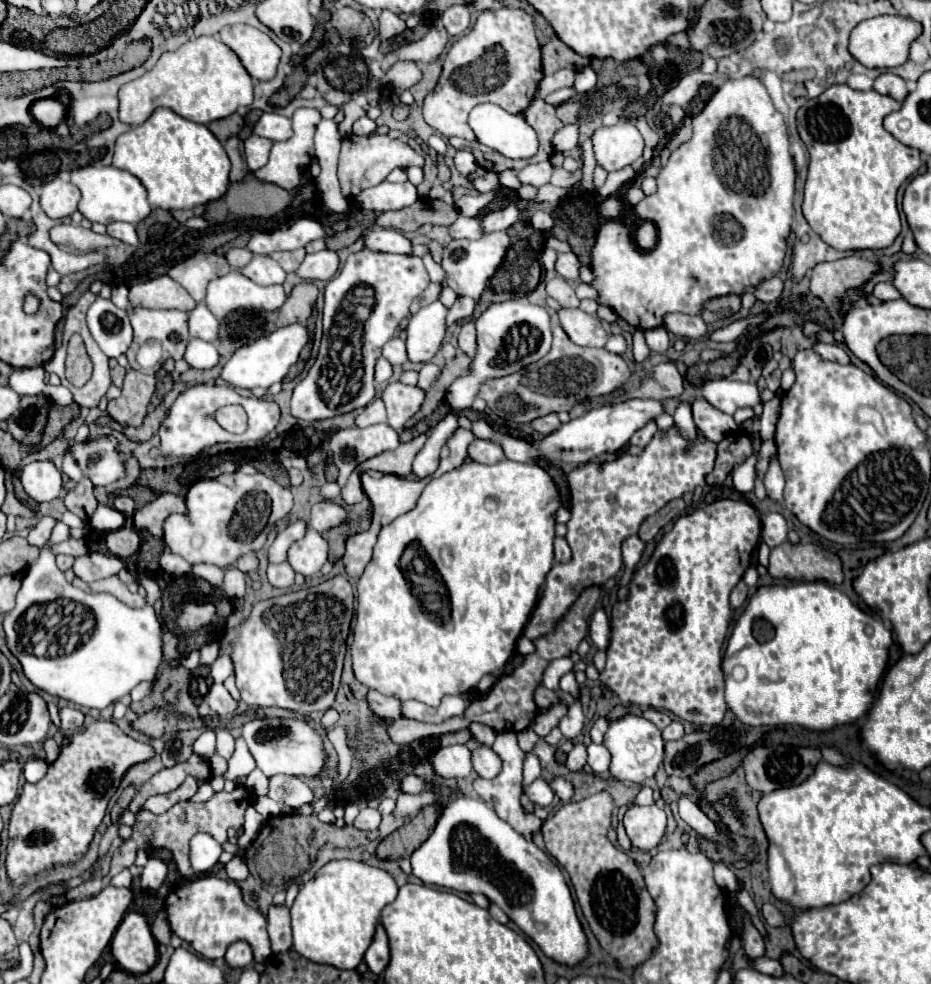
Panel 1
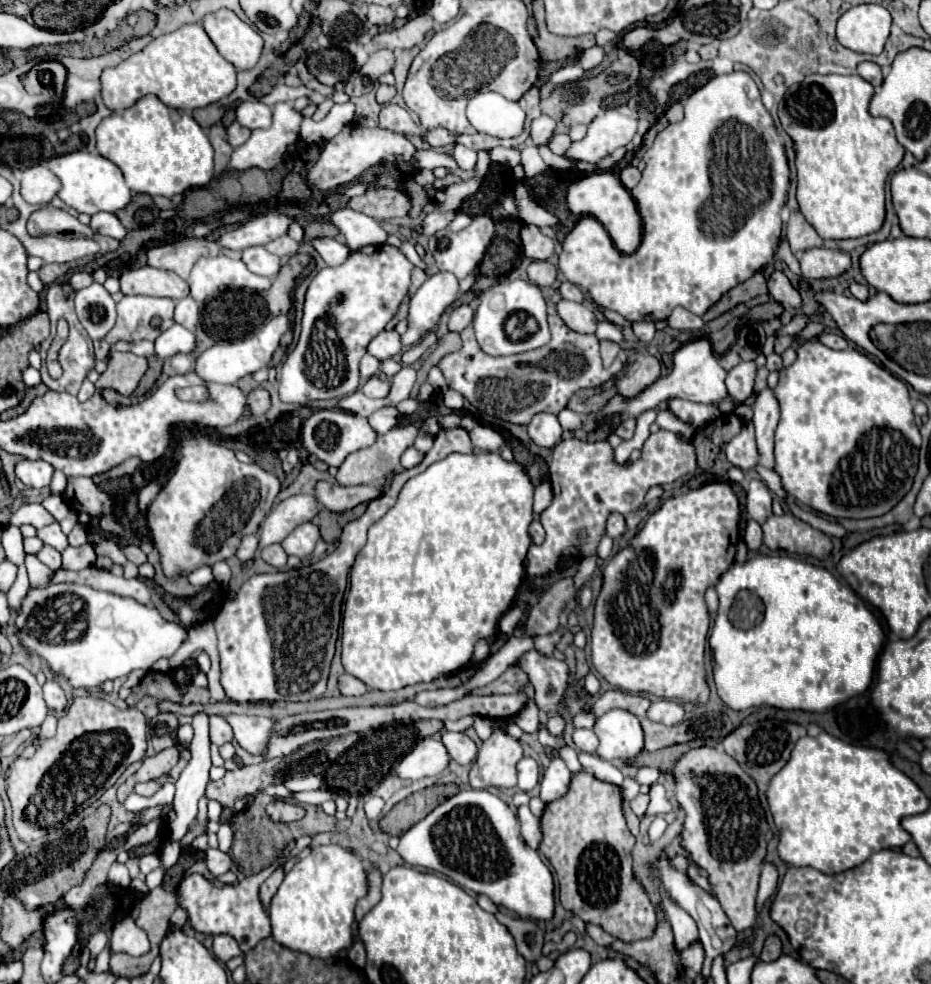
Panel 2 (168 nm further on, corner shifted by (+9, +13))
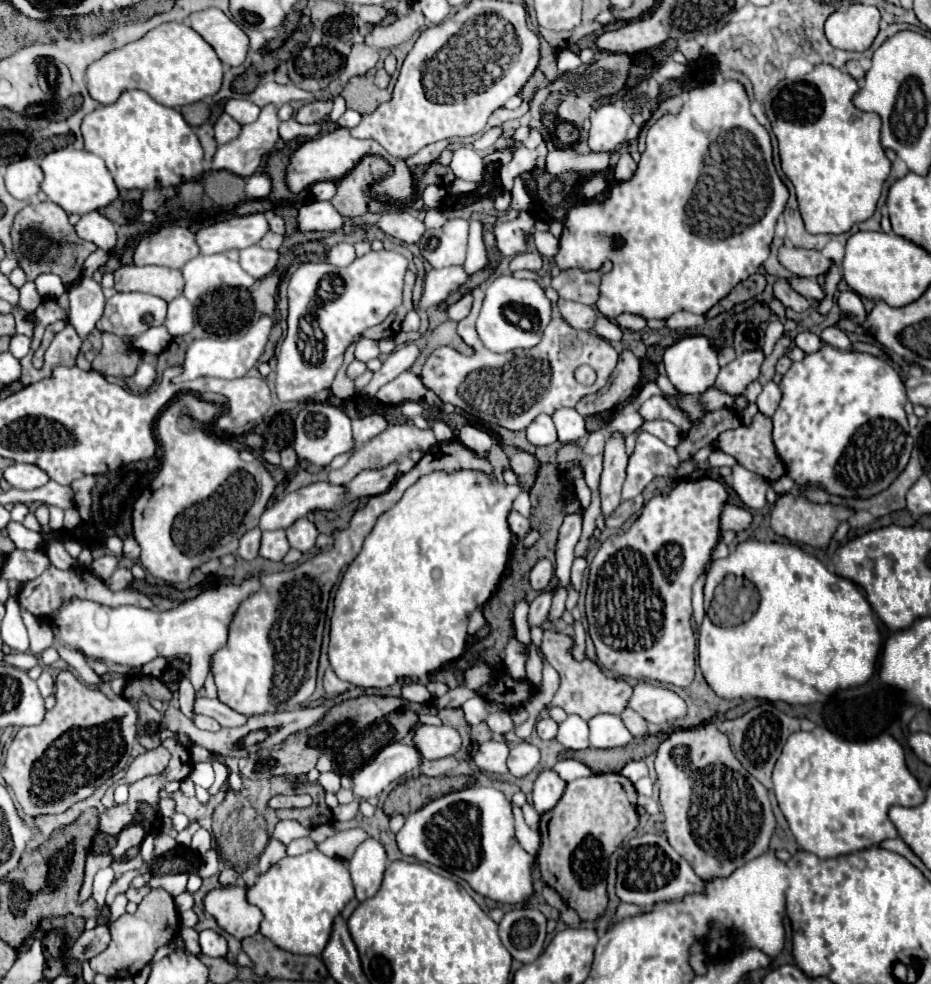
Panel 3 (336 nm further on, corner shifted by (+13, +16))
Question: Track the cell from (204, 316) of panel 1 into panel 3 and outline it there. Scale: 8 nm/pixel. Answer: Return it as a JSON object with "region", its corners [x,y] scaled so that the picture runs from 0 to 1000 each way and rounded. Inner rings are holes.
{"region":[[[191,301],[180,309],[180,321],[178,321],[178,333],[185,341],[198,341],[208,331],[208,311],[198,301]]]}

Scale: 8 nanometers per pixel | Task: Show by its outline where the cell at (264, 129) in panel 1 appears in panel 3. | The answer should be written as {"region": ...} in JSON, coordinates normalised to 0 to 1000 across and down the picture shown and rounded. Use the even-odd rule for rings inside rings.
{"region":[[[258,100],[258,102],[245,102],[243,104],[243,116],[247,116],[256,126],[271,126],[277,116],[279,116],[279,110],[275,106],[271,106],[269,102],[264,100]]]}

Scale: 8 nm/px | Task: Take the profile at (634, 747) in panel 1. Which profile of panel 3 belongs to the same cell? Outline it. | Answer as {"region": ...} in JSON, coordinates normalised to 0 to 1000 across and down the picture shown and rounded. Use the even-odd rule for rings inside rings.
{"region":[[[644,726],[632,732],[636,760],[668,760],[679,754],[679,746],[662,726]]]}

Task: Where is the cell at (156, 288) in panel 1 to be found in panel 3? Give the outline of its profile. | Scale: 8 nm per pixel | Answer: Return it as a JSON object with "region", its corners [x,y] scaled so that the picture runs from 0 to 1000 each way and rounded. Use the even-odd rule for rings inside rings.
{"region":[[[129,270],[122,283],[127,297],[157,297],[180,307],[198,295],[195,276],[176,270]]]}

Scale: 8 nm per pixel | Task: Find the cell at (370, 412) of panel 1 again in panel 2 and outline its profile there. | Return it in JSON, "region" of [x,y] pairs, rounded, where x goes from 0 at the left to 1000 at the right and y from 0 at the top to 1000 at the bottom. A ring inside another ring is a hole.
{"region":[[[406,381],[397,383],[391,393],[389,393],[389,399],[393,403],[415,403],[417,397],[419,397],[419,391],[421,391],[421,385],[415,383],[415,385],[408,385]]]}

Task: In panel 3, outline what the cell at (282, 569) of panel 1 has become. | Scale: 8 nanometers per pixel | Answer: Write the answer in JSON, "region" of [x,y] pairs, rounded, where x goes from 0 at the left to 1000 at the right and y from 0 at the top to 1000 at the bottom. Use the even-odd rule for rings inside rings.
{"region":[[[305,539],[301,541],[281,541],[281,553],[279,553],[279,565],[288,569],[303,569],[305,563],[311,559]]]}

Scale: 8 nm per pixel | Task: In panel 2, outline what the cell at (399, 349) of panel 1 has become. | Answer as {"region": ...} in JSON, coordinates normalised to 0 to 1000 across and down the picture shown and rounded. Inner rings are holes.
{"region":[[[410,336],[406,338],[397,351],[395,351],[395,359],[408,367],[423,363],[425,359],[430,359],[430,340],[425,336]]]}

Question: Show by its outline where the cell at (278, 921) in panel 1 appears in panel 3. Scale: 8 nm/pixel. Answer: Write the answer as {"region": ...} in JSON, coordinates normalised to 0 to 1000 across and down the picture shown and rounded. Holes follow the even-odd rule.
{"region":[[[290,854],[290,858],[286,860],[286,864],[284,864],[284,868],[279,870],[279,876],[277,876],[277,882],[279,882],[279,886],[281,888],[286,888],[288,886],[288,882],[290,880],[294,880],[299,874],[303,874],[307,870],[307,860],[303,858],[303,856],[299,856],[299,854]]]}

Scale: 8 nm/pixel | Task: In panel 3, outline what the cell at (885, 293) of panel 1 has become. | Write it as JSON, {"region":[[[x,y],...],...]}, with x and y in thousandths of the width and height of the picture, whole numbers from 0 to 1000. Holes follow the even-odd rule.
{"region":[[[909,295],[909,297],[904,297],[902,299],[902,303],[900,303],[900,309],[902,309],[902,315],[911,321],[911,323],[915,323],[915,325],[919,325],[919,327],[926,327],[928,325],[928,309],[926,309],[926,303],[919,299],[919,297],[915,297],[915,295]]]}

